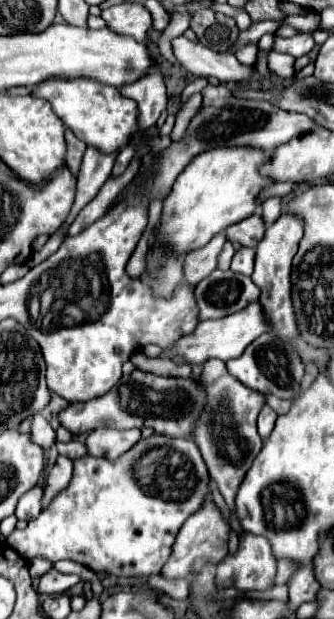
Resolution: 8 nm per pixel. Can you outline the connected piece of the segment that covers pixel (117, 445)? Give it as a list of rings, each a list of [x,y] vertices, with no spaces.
[[[95,429],[87,437],[87,449],[95,457],[109,457],[117,459],[123,451],[131,449],[141,439],[139,429]]]

